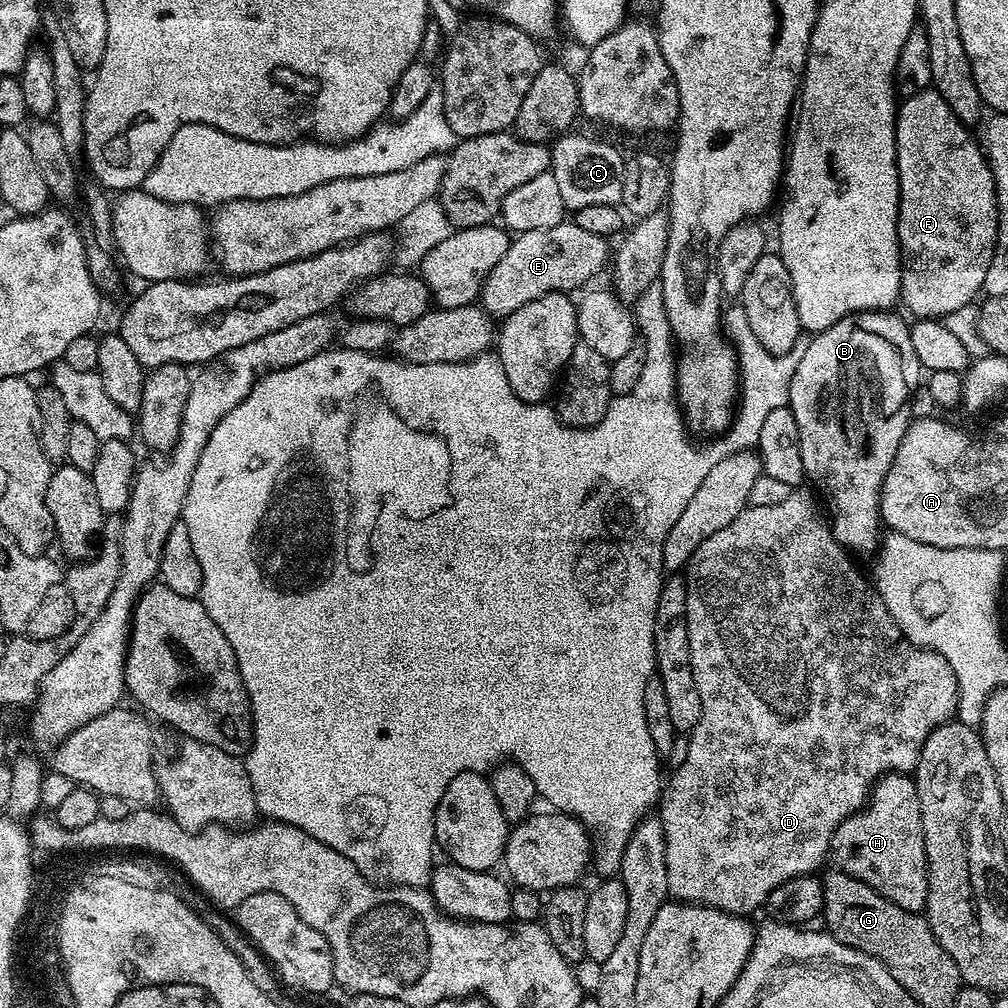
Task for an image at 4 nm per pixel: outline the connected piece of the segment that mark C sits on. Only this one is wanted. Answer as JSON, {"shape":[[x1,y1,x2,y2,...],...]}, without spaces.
{"shape":[[565,134,551,145,554,182,562,194,562,202,569,213,575,214,584,206,619,205,622,198,625,153,596,136,572,136]]}

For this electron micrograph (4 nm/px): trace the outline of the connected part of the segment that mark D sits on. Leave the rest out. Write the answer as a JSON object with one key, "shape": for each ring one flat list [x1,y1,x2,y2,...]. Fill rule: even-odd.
{"shape":[[804,490,789,491,782,502,774,502,774,506,747,506,744,508,734,522,730,522,724,530,710,535,702,541,697,549,694,550,686,565,683,573,684,585,686,586,686,626,690,634,690,666,694,670,694,682,698,686,698,698,702,698,702,718,698,718,698,726,694,726,688,740,688,757,676,768,676,773,672,776,672,781,667,781,666,787,662,792,662,799,658,804,658,818,662,822,662,830,666,838,666,882,668,883,668,894,673,901,686,904,703,904,705,908,717,908,723,912,733,912,736,916,747,917,748,912,763,909,775,888,782,886,795,876,806,876,817,871,816,867,823,862,824,856,829,855,832,847,832,835,834,830,846,818,850,818,859,812,868,802,868,795,872,793,872,788,876,781,882,776,887,776,889,772,902,772,905,774,915,773,916,763,922,754,922,746,926,738,935,728,947,724,949,720,957,715,960,695,958,694,958,682,954,670,950,670,950,662,942,658,942,654,932,652,928,648,920,648,917,644,911,644,902,634,902,630,894,622,890,610,886,610,886,602,882,602,880,593,876,591,871,583,864,581,864,576,852,565,853,557,847,551,841,549,840,543,834,538,829,521,820,517,820,508,804,493]]}

